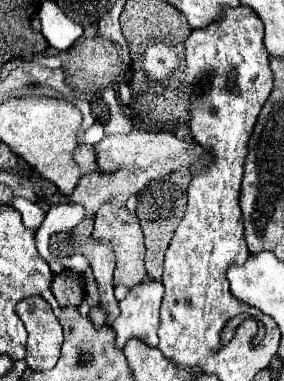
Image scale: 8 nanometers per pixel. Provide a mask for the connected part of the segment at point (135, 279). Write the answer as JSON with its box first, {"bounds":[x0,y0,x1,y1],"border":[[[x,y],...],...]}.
{"bounds":[92,201,144,285],"border":[[[108,201],[98,209],[94,215],[94,231],[92,235],[100,241],[108,241],[114,247],[116,255],[116,271],[114,271],[114,285],[136,285],[144,279],[144,235],[140,227],[140,219],[134,211],[130,211],[126,205],[114,205],[114,201]]]}

